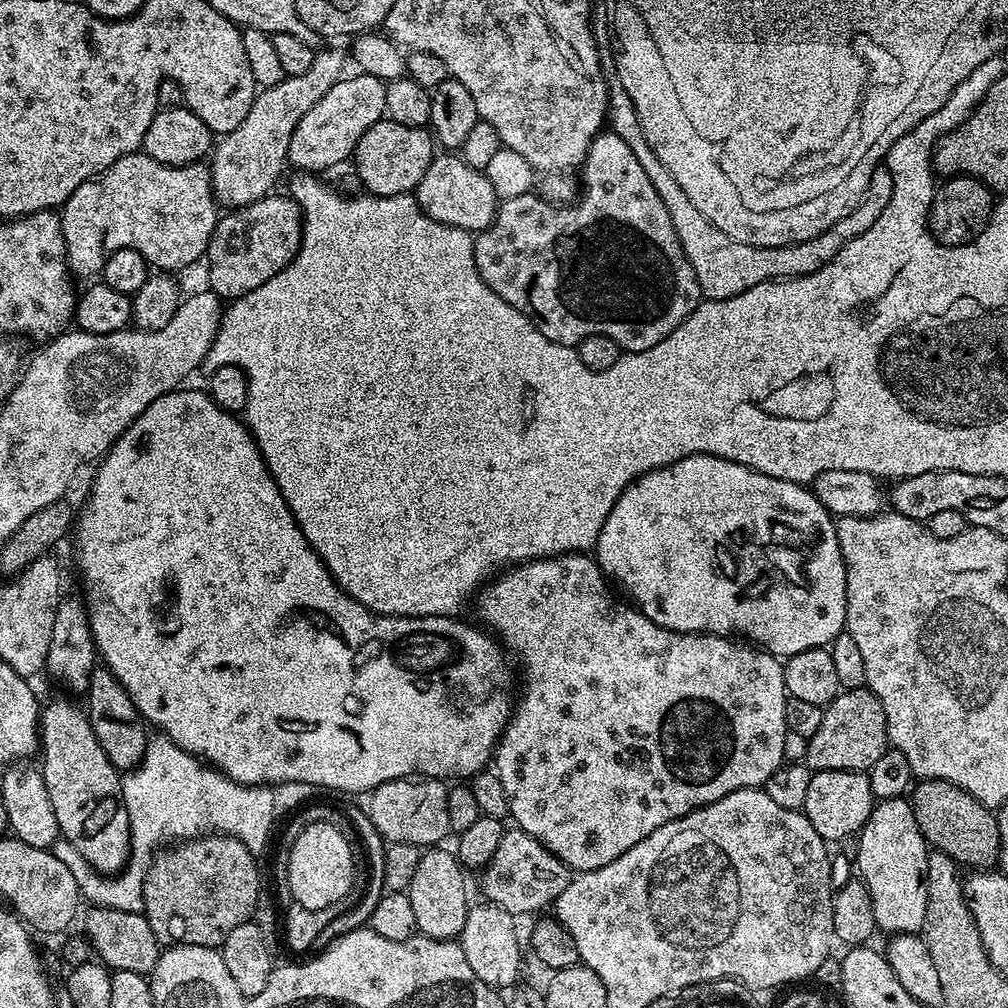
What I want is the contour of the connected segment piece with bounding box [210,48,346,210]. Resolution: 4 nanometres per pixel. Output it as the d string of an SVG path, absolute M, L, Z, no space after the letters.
M332 48L326 49L325 52L317 51L310 70L305 70L302 74L285 76L282 82L278 82L278 86L270 86L257 91L254 102L250 106L250 114L246 114L246 118L242 118L242 122L238 122L238 126L234 130L223 133L219 137L210 156L210 161L212 160L210 171L212 192L221 209L241 208L250 202L261 200L275 189L272 187L275 186L276 179L283 174L284 168L286 169L288 164L290 138L294 134L294 126L298 126L302 114L306 114L306 110L310 110L310 106L314 106L314 102L318 102L318 98L322 98L322 94L326 94L326 90L330 90L330 86L337 84L345 75L344 60L346 64L345 53L343 56L342 53L335 52Z

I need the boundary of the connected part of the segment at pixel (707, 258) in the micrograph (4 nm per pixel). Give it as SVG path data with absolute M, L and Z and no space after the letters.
M615 78L608 80L608 118L607 127L634 153L634 158L642 165L646 178L654 186L658 198L662 198L662 206L666 206L666 214L670 214L670 222L674 225L674 234L678 234L678 242L682 242L682 250L698 278L700 295L706 300L725 300L742 294L742 290L750 290L750 286L758 286L767 280L787 280L809 276L830 261L843 250L845 244L853 236L866 234L874 222L878 222L882 210L890 206L890 198L896 191L896 178L886 166L877 166L870 174L868 191L863 200L846 218L840 218L830 230L826 230L818 238L810 238L810 242L791 244L790 246L778 246L777 248L759 248L758 246L746 246L742 242L734 242L710 218L702 218L698 206L686 198L686 190L678 186L674 174L658 162L658 154L650 150L650 142L646 142L646 134L642 134L642 122L638 122L638 110L634 110L634 102L630 102L630 94L616 81Z

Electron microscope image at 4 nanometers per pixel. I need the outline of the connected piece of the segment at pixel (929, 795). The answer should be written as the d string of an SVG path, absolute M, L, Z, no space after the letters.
M920 780L910 792L912 809L919 829L935 850L974 870L993 867L1000 855L997 818L993 809L978 802L968 791L945 780Z

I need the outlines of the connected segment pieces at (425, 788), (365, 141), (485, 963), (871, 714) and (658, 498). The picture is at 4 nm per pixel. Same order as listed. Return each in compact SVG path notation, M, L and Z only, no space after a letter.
M440 778L391 780L367 793L370 822L388 844L414 844L424 850L450 836L450 813L446 810L449 785Z
M385 118L374 122L374 126L362 134L354 153L356 176L364 183L365 193L373 196L406 196L415 193L433 155L434 140L427 127L411 128Z
M473 903L469 907L466 926L462 926L458 942L466 954L466 962L470 962L474 974L478 974L482 982L497 990L508 987L511 989L520 976L520 936L516 933L517 921L511 912L502 910L497 904L479 903Z
M867 686L863 688L850 688L841 691L839 696L835 696L829 704L824 708L824 717L822 718L822 726L818 726L818 730L814 730L814 734L808 737L808 754L806 764L810 769L821 772L822 770L850 770L851 772L867 772L869 768L874 766L874 762L878 762L878 758L882 758L882 754L889 748L888 743L888 727L886 726L886 710L882 710L882 702L879 700Z
M710 454L687 456L678 462L642 474L620 495L618 502L614 502L614 510L610 510L596 539L594 559L613 585L621 584L632 595L631 603L642 614L646 614L646 618L675 632L743 638L777 658L791 658L794 654L802 654L802 650L831 645L832 639L846 628L846 566L842 550L838 546L836 520L832 513L826 510L826 506L822 506L822 502L818 502L811 487L770 478L770 474L762 474L726 458Z

